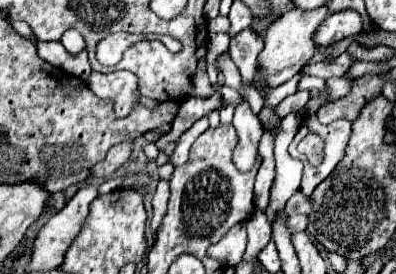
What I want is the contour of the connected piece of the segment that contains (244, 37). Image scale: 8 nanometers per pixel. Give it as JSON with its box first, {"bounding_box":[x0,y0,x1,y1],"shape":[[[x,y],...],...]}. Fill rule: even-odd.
{"bounding_box":[228,28,264,88],"shape":[[[246,28],[244,32],[238,32],[236,36],[230,38],[230,50],[228,52],[230,52],[234,64],[238,66],[240,76],[242,76],[242,84],[246,88],[252,86],[252,80],[256,74],[256,60],[260,56],[262,48],[264,48],[262,36],[258,36],[250,28]]]}

